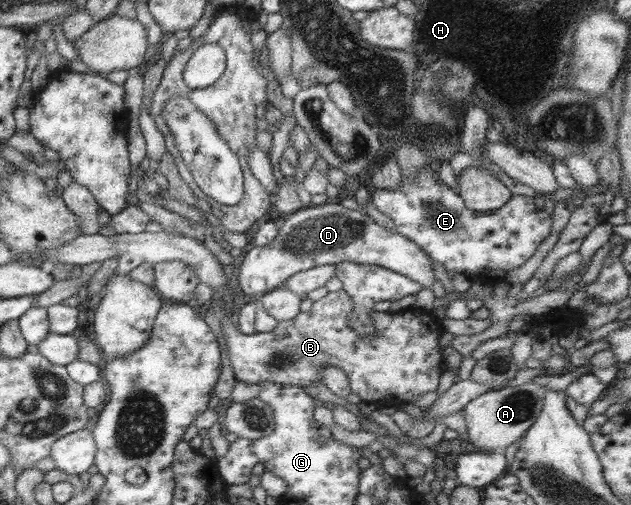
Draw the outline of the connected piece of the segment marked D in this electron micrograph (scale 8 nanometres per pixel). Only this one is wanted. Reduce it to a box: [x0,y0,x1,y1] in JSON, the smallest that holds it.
[236,203,435,299]

